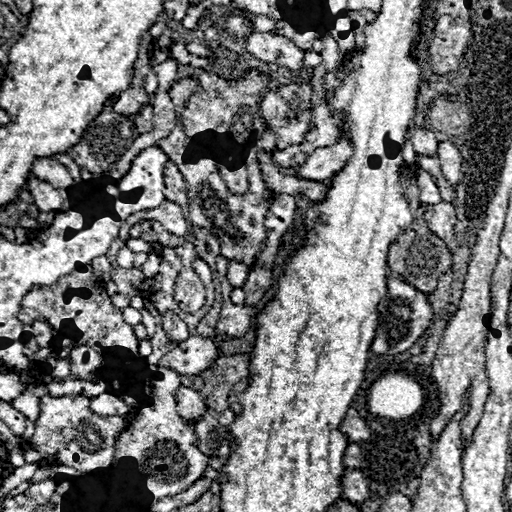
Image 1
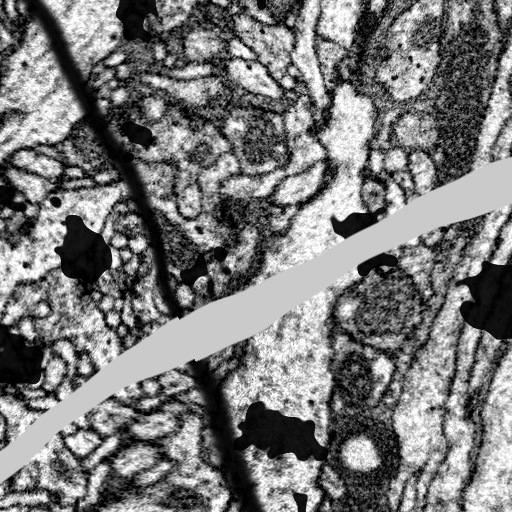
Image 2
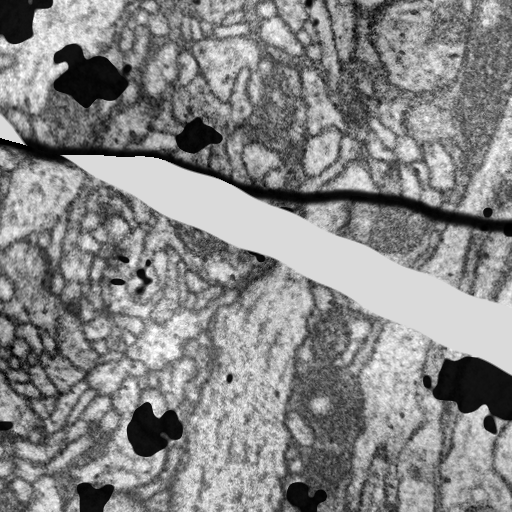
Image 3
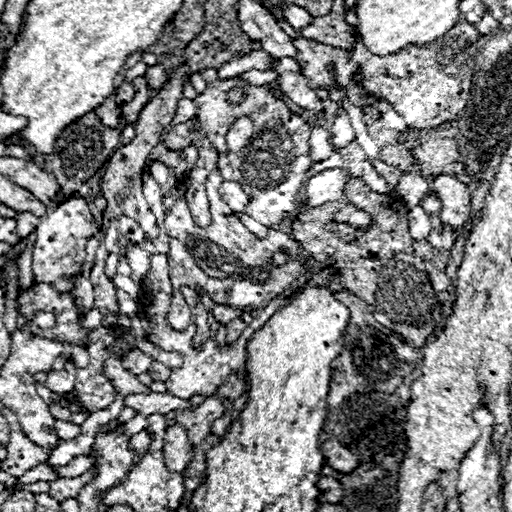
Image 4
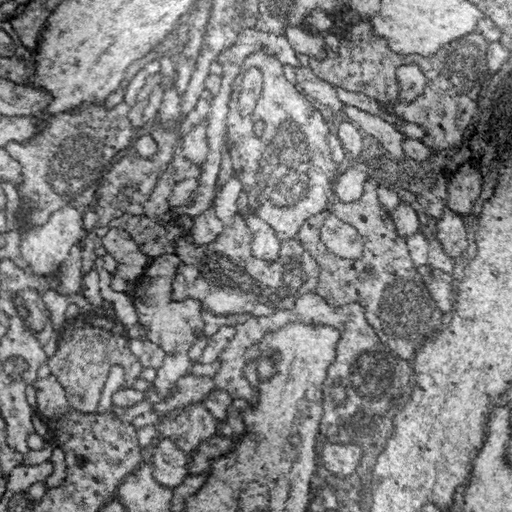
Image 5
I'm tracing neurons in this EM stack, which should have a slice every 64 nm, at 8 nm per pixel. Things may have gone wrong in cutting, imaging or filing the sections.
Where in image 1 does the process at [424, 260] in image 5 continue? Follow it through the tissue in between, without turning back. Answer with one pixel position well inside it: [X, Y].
[430, 194]

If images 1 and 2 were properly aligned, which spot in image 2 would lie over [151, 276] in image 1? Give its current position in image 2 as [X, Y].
[132, 277]

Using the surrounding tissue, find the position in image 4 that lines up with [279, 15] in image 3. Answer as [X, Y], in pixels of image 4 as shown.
[292, 69]

